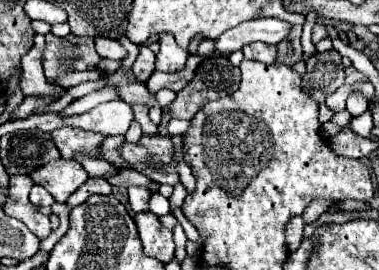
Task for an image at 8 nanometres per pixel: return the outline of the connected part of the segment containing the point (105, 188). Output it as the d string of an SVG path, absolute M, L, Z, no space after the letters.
M89 178L79 190L77 194L73 194L71 198L67 198L67 206L75 208L79 204L83 204L91 194L111 194L111 184L105 178Z

